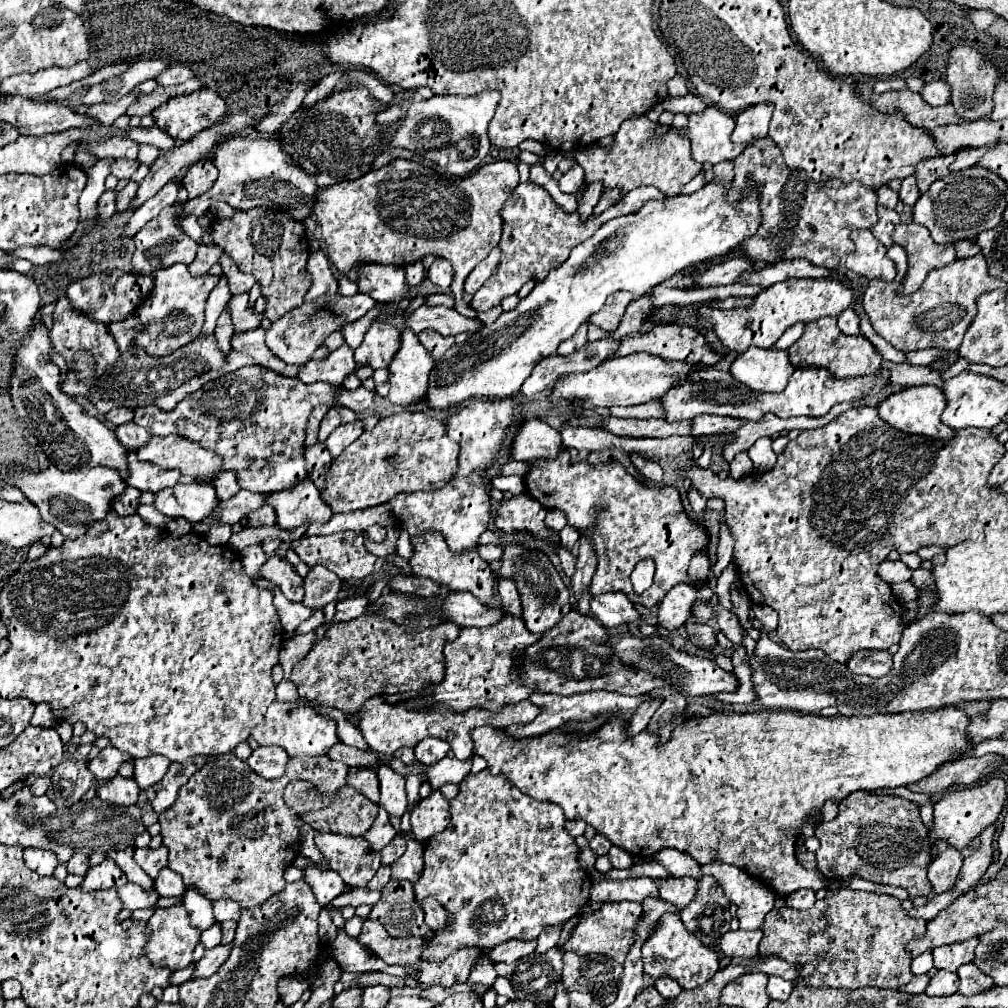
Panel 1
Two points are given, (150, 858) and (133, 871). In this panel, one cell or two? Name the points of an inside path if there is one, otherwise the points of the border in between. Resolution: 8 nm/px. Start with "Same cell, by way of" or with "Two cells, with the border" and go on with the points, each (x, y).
Two cells, with the border (135, 848), (133, 854), (134, 861), (136, 861), (136, 863), (138, 863), (138, 865), (140, 865), (140, 867), (142, 867), (142, 869), (153, 880)

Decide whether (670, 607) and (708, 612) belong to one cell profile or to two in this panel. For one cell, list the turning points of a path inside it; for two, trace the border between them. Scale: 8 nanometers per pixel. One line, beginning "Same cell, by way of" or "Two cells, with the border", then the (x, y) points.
Two cells, with the border (692, 617), (691, 606), (694, 604), (695, 600), (701, 599), (709, 601)

